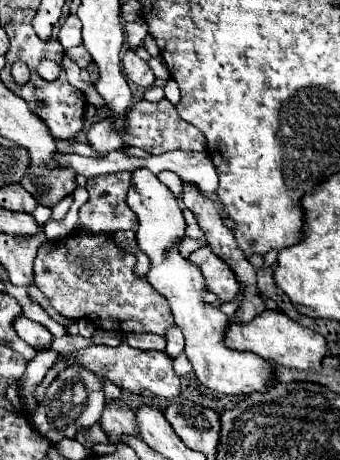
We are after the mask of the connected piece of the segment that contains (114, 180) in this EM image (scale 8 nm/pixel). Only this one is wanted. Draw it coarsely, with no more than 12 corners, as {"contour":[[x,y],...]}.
{"contour":[[131,172],[89,178],[77,230],[137,230]]}

